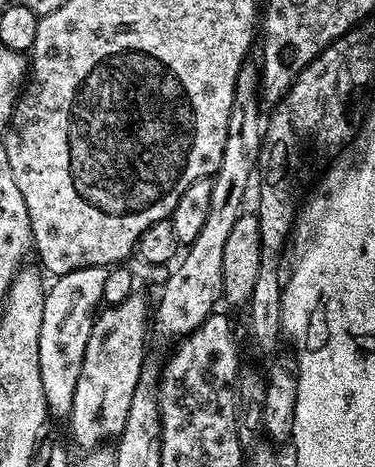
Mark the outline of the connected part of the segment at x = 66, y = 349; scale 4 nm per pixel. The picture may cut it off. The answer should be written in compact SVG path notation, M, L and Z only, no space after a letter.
M90 266L57 276L45 292L44 313L40 327L38 360L40 376L51 416L67 418L72 409L72 398L83 364L84 351L91 336L97 311L101 306L104 283L109 268Z

